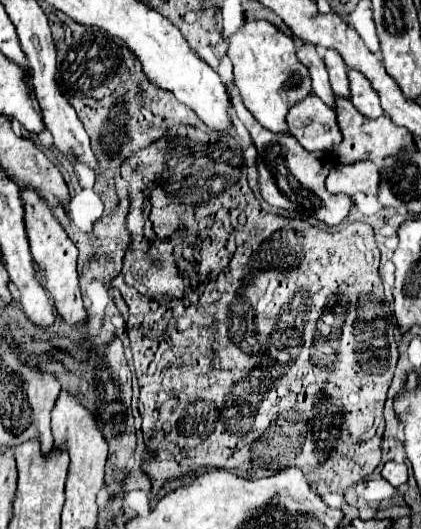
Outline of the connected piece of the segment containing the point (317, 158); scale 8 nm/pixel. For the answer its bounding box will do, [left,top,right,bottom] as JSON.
[232,96,354,226]

